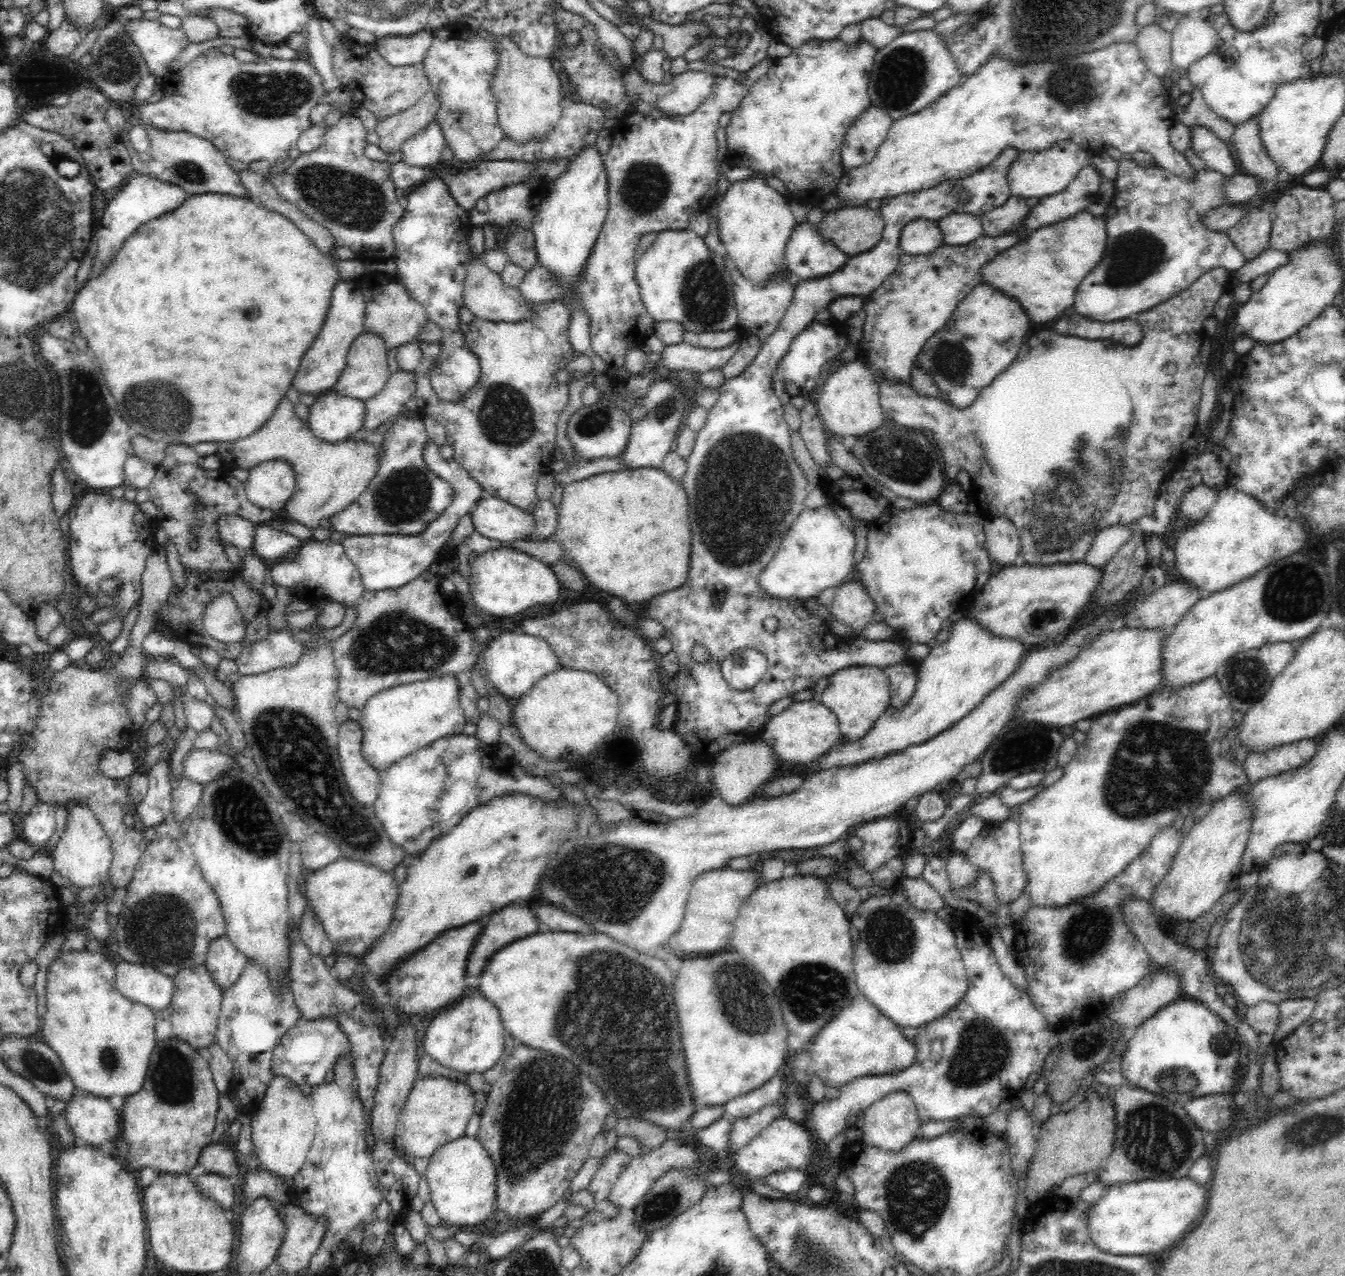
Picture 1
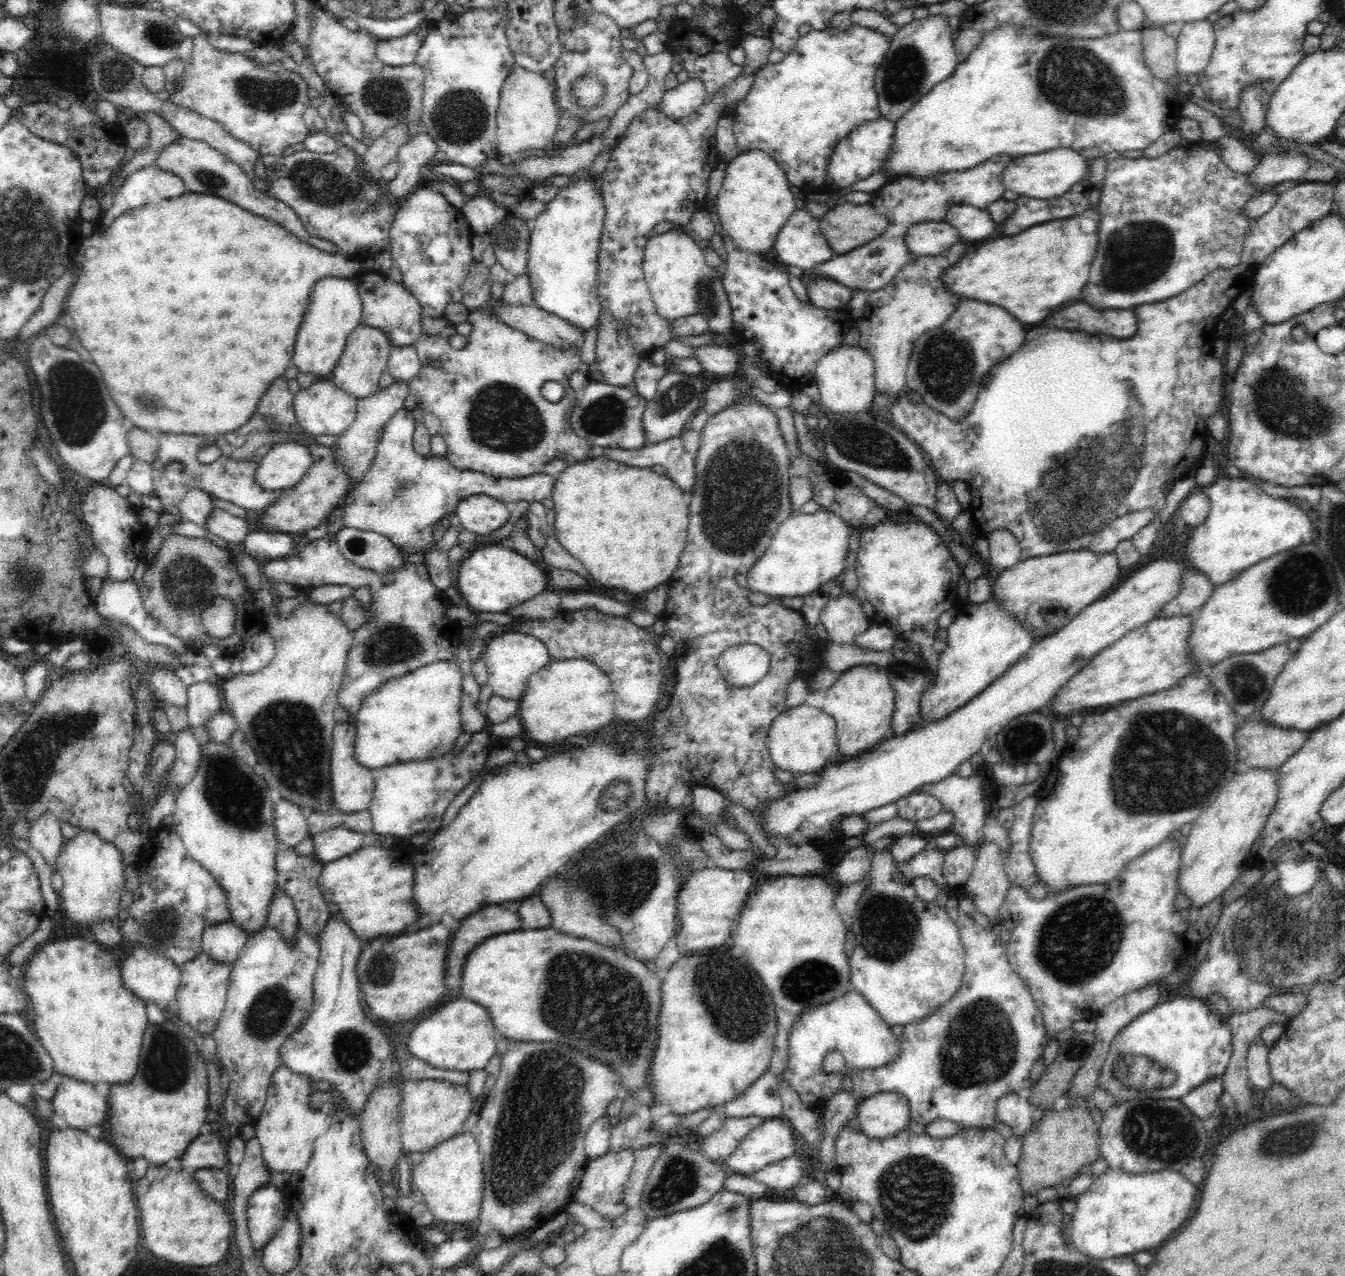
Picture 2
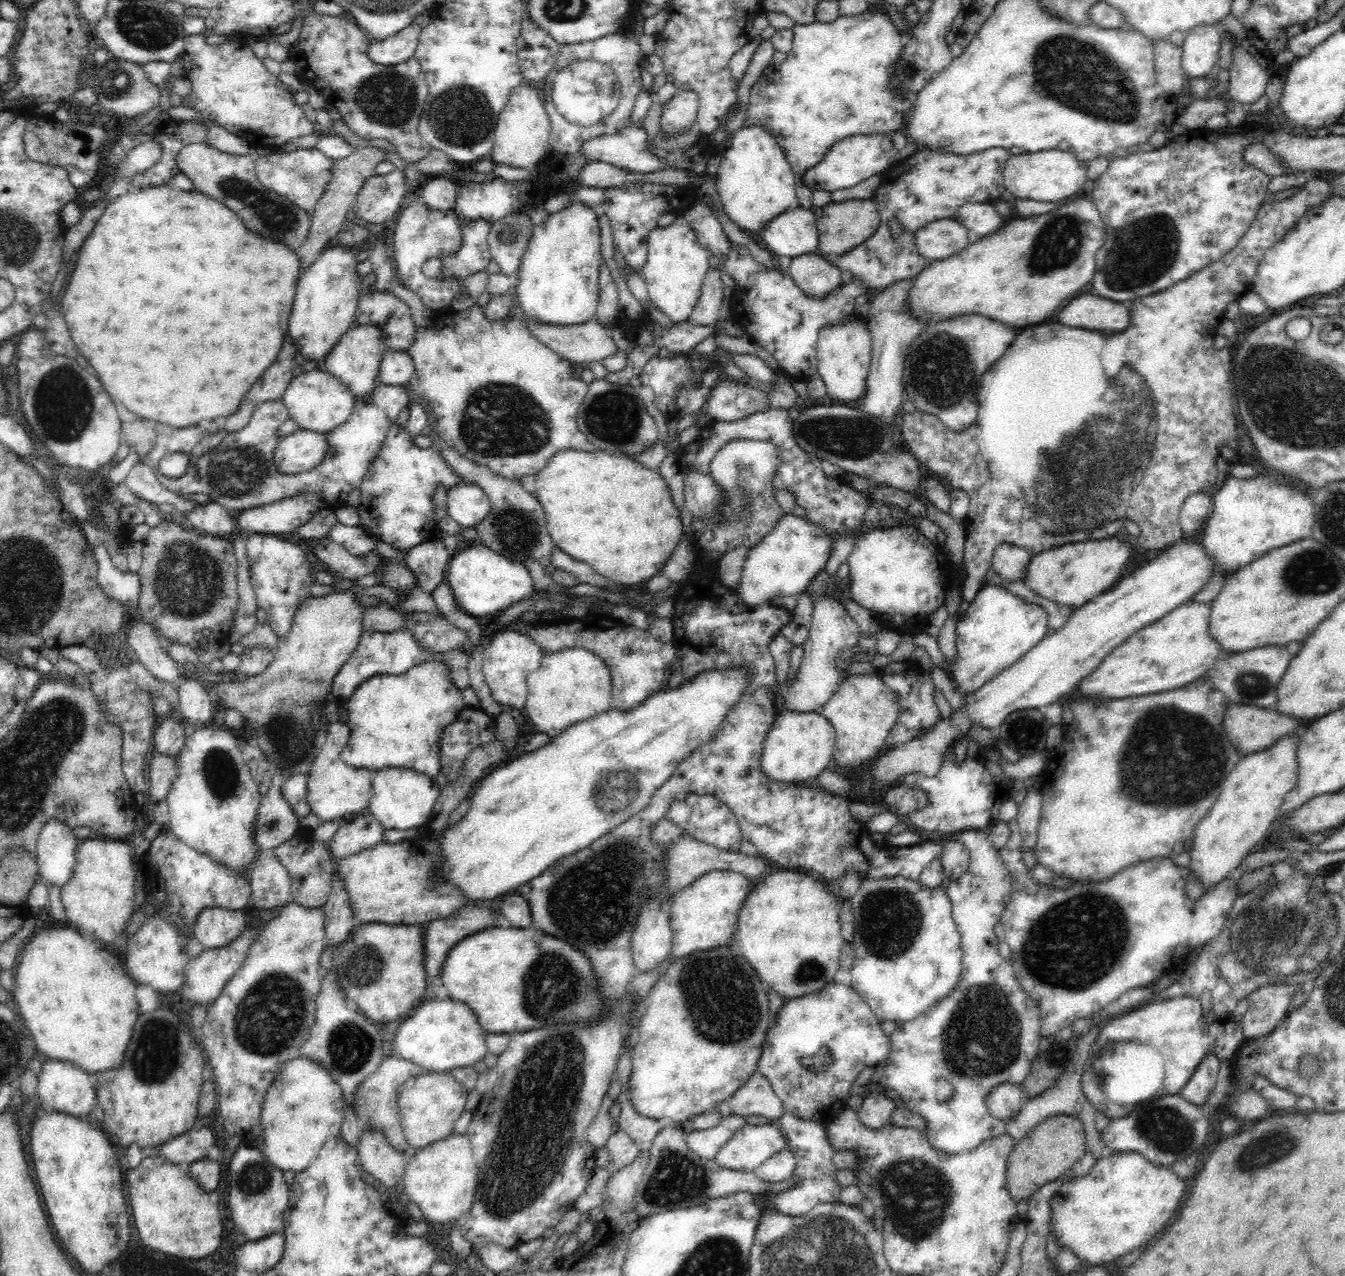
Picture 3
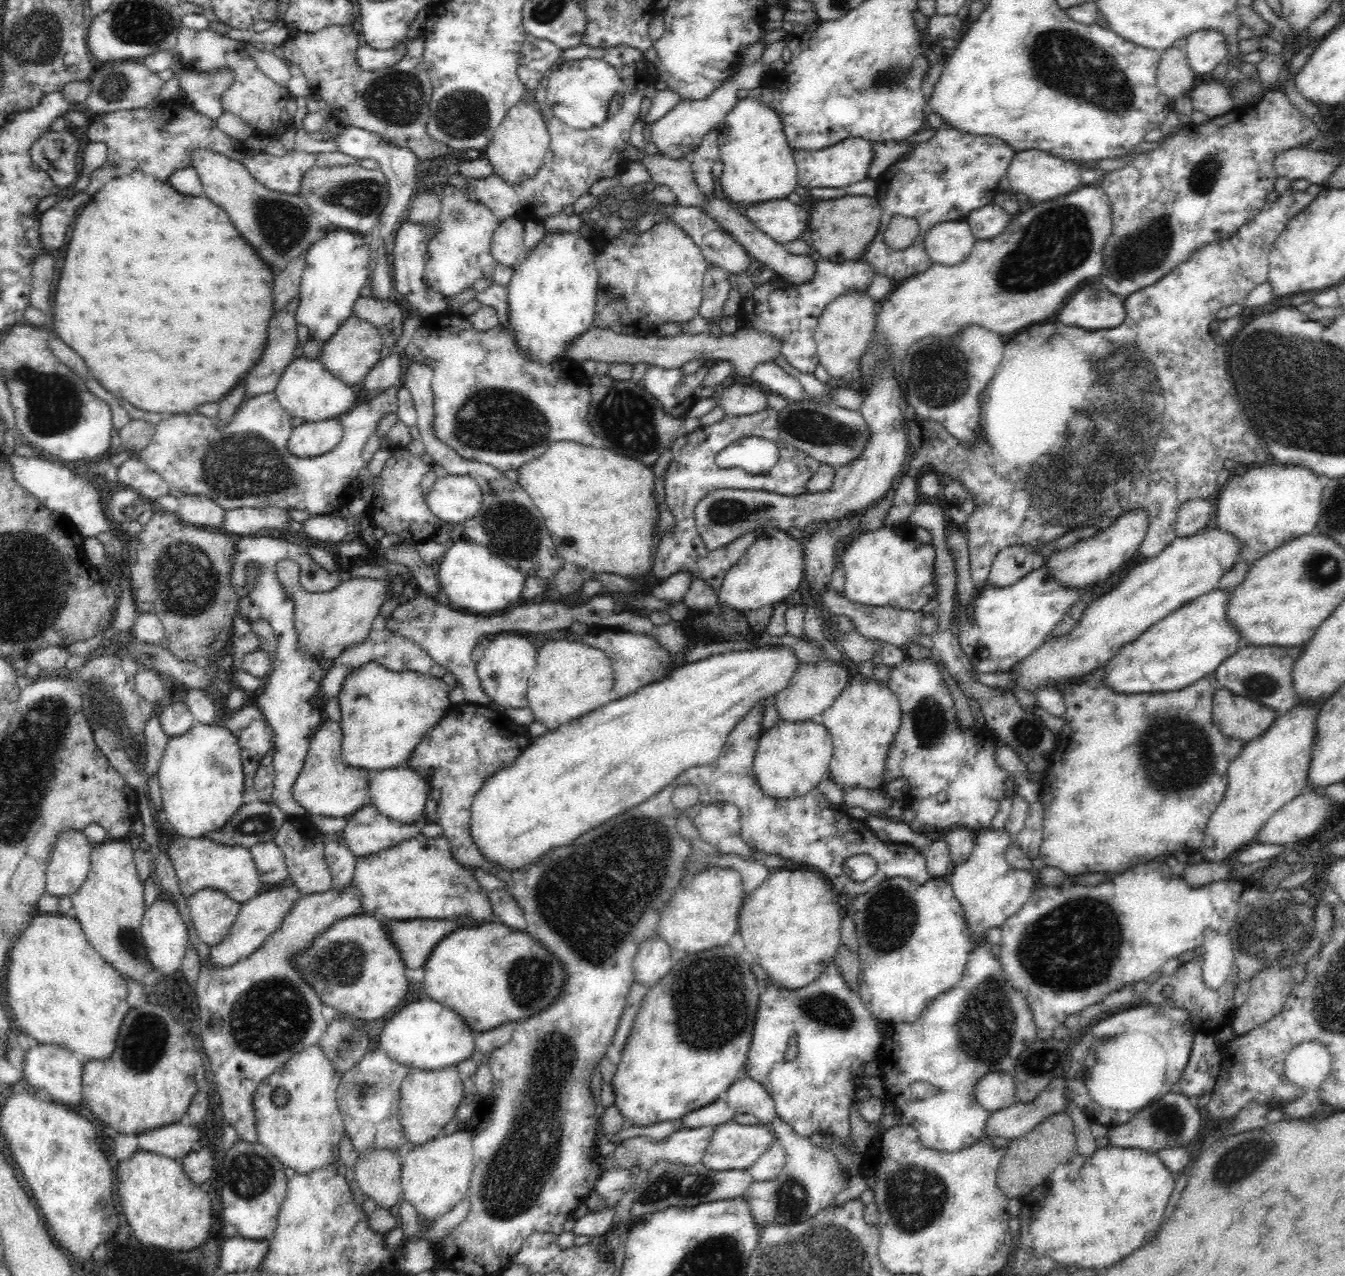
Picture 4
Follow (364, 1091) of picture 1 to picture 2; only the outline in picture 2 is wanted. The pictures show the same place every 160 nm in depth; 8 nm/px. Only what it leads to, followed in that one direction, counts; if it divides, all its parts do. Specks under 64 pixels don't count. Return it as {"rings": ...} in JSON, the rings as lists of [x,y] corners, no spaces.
{"rings":[[[281,888],[274,890],[274,896],[268,904],[267,924],[281,930],[285,940],[292,940],[294,932],[298,928],[297,912],[293,899]]]}

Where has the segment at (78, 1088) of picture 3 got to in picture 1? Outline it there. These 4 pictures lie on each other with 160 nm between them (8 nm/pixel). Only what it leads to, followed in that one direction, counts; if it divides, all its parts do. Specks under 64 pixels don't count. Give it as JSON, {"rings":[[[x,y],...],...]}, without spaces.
{"rings":[[[75,1089],[63,1112],[80,1143],[99,1147],[104,1141],[114,1141],[121,1130],[119,1110],[112,1109],[107,1097]]]}

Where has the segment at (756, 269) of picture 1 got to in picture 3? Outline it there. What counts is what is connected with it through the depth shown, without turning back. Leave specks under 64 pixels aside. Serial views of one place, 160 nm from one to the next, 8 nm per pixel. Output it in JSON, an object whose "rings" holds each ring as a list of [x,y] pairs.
{"rings":[[[740,126],[728,134],[720,150],[722,163],[715,177],[717,191],[728,218],[747,235],[757,237],[772,218],[782,214],[786,208],[798,206],[794,171],[784,151],[765,126]]]}

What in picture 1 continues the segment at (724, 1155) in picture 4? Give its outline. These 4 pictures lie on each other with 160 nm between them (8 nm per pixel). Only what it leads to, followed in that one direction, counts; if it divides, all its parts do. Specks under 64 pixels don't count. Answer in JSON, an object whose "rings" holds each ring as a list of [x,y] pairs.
{"rings":[[[788,1116],[776,1118],[764,1131],[759,1133],[742,1148],[734,1152],[734,1165],[749,1178],[762,1181],[768,1174],[778,1170],[806,1170],[812,1164],[812,1143],[810,1143],[810,1129],[796,1124]]]}

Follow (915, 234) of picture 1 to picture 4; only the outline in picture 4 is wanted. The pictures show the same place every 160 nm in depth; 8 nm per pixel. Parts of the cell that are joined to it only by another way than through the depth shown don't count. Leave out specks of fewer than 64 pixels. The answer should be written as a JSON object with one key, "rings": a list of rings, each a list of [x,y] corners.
{"rings":[[[966,220],[943,222],[925,234],[925,251],[932,263],[952,266],[966,260],[976,239]]]}

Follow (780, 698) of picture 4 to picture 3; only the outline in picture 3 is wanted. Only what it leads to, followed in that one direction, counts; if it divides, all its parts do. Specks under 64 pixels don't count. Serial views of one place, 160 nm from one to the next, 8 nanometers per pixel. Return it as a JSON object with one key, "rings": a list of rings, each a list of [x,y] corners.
{"rings":[[[822,570],[812,581],[811,584],[804,588],[804,593],[812,597],[812,620],[809,626],[808,638],[803,643],[803,657],[801,660],[800,668],[796,672],[796,676],[792,680],[788,679],[787,686],[783,692],[783,705],[788,711],[794,712],[814,712],[818,710],[820,706],[824,706],[828,702],[828,699],[839,689],[839,684],[848,677],[843,670],[840,670],[836,666],[836,659],[840,652],[858,645],[858,637],[860,636],[860,628],[856,625],[856,622],[850,618],[844,604],[841,605],[838,600],[835,600],[834,596],[827,594],[827,588],[830,587],[830,575],[828,571]]]}

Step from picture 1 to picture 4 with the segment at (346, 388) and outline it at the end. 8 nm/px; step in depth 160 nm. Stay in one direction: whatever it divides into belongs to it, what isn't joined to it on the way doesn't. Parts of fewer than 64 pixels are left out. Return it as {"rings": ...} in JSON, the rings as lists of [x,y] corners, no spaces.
{"rings":[[[351,315],[340,328],[336,330],[323,343],[321,353],[318,358],[324,366],[342,382],[347,385],[360,384],[364,376],[370,372],[371,368],[383,357],[384,340],[378,329],[370,322],[361,320],[355,315]]]}

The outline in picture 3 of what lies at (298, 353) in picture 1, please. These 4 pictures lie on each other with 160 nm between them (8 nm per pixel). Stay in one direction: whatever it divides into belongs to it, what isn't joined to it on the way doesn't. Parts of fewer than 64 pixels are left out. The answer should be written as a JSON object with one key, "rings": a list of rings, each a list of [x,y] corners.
{"rings":[[[152,185],[139,188],[136,192],[126,190],[122,196],[116,196],[112,200],[114,202],[106,204],[102,216],[96,220],[92,234],[78,250],[76,268],[72,270],[62,300],[56,303],[65,324],[68,325],[72,341],[82,352],[82,356],[94,366],[96,374],[100,374],[98,378],[102,380],[111,398],[120,400],[131,413],[137,414],[142,419],[150,418],[176,428],[186,428],[204,418],[214,420],[218,416],[232,414],[238,408],[242,396],[276,360],[276,354],[280,352],[282,336],[288,330],[288,318],[290,308],[293,306],[296,284],[301,277],[298,275],[300,261],[294,253],[295,249],[260,234],[248,232],[232,209],[196,189],[183,191],[170,185]]]}

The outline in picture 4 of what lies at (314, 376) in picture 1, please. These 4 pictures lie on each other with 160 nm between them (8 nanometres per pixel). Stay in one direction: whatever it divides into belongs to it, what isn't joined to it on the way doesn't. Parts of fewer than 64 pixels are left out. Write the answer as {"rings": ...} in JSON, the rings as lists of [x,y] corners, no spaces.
{"rings":[[[344,228],[325,230],[320,239],[305,252],[304,270],[299,288],[300,302],[296,309],[297,324],[308,326],[314,338],[324,343],[351,315],[352,306],[360,296],[360,289],[367,285],[369,268],[369,248],[367,237],[361,233]]]}

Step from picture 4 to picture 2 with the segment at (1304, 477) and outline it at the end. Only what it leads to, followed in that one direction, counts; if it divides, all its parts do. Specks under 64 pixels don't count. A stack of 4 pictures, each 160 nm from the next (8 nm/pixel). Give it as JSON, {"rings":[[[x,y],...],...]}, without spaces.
{"rings":[[[1216,478],[1216,482],[1201,489],[1210,497],[1210,510],[1207,520],[1192,530],[1186,542],[1186,560],[1201,568],[1215,586],[1228,583],[1245,568],[1270,558],[1272,554],[1316,542],[1310,512],[1287,499],[1266,494],[1252,480]]]}

